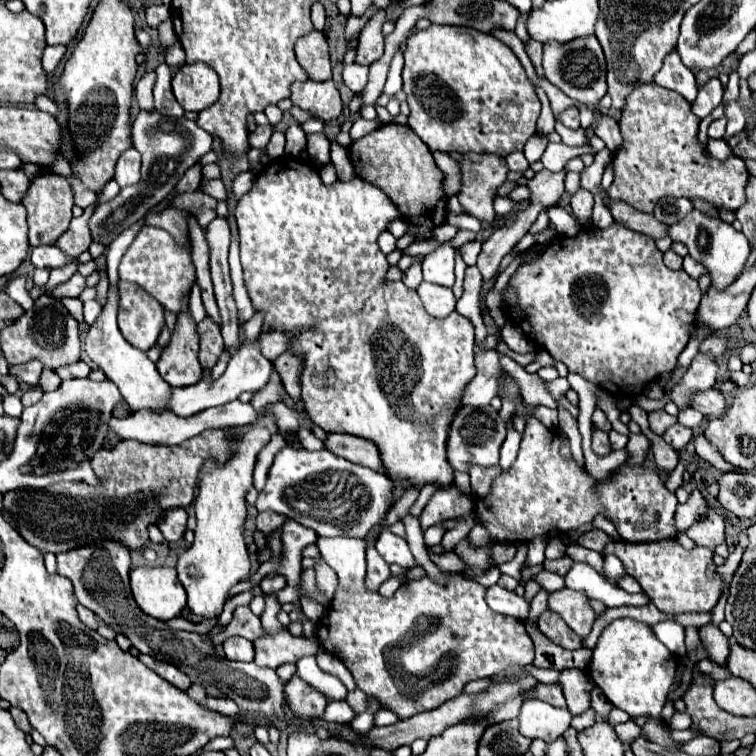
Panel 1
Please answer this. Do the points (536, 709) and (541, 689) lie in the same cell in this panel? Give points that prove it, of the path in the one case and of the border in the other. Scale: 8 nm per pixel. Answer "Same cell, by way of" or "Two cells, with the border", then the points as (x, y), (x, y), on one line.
Two cells, with the border (531, 697), (533, 699), (543, 700), (548, 704), (553, 704), (558, 708), (567, 709)

